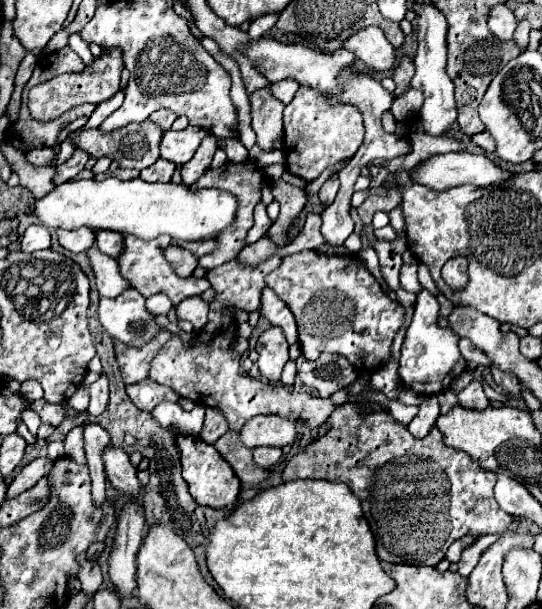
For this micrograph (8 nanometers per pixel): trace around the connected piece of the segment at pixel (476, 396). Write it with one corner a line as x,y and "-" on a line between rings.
474,380
470,382
466,388
462,388
458,394
458,404
460,406
466,406
466,408
474,408
474,410
482,410
482,408
488,408
490,406
490,400
486,398
484,390
482,390
482,384
480,380

